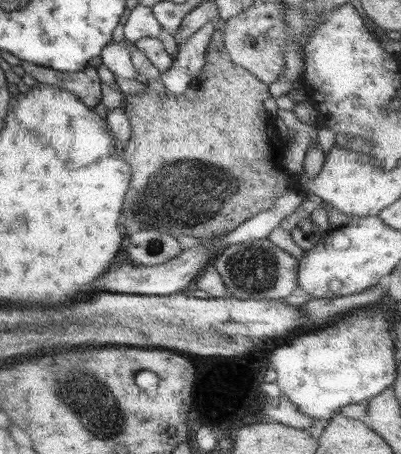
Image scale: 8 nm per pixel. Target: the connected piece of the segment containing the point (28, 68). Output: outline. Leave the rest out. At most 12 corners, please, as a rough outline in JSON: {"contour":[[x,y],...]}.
{"contour":[[27,61],[20,66],[39,83],[72,92],[93,110],[101,103],[95,67],[61,72]]}

